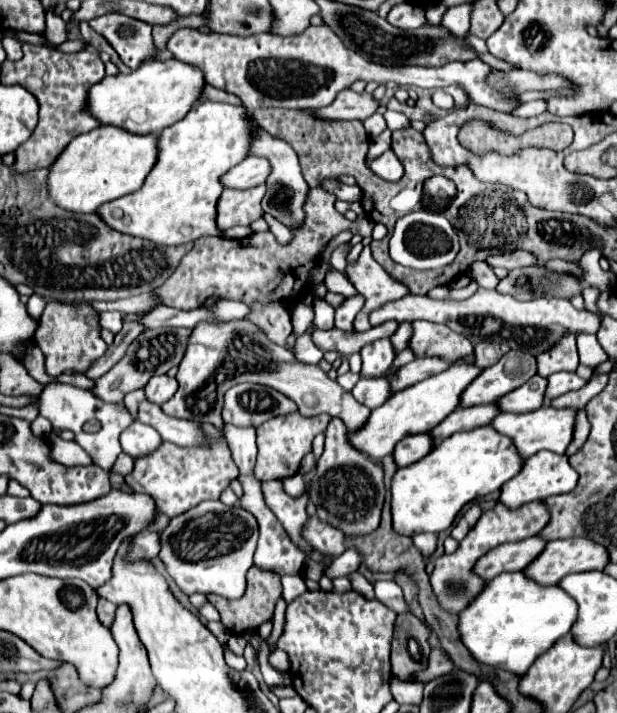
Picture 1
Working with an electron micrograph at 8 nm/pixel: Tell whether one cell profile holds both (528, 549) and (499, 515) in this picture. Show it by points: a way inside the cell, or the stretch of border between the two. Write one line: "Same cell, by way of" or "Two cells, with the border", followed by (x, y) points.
Two cells, with the border (488, 581), (484, 580), (479, 574), (476, 574), (475, 567), (479, 559), (482, 559), (488, 552), (502, 544), (516, 543), (520, 540), (539, 535)

